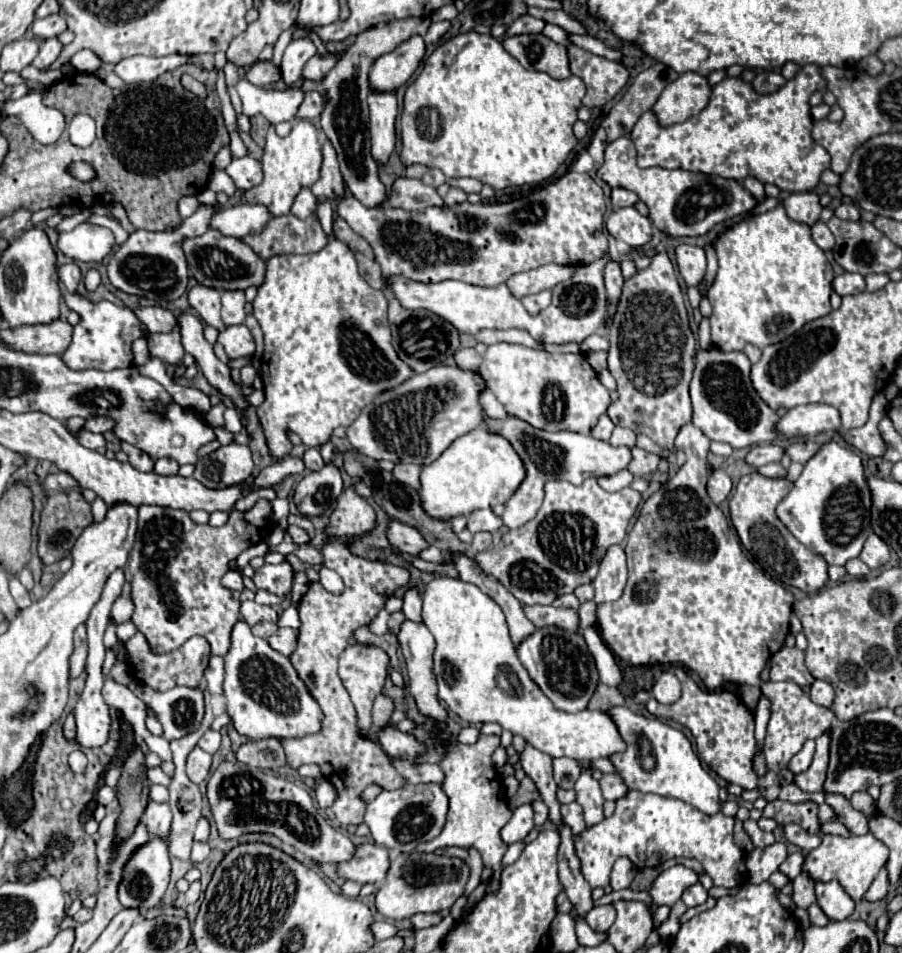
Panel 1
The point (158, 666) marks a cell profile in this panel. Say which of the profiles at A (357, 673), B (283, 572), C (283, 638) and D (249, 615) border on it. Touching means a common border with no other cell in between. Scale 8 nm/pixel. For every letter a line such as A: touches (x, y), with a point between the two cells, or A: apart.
A: apart
B: apart
C: apart
D: apart

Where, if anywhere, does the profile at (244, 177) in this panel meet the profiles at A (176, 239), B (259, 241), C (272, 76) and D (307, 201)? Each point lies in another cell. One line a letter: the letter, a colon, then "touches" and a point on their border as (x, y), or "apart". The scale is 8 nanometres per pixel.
A: apart
B: apart
C: apart
D: apart

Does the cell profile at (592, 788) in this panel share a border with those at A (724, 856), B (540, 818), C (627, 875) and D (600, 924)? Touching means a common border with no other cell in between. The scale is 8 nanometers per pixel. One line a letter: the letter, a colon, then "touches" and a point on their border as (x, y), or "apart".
A: touches (596, 823)
B: apart
C: apart
D: apart

